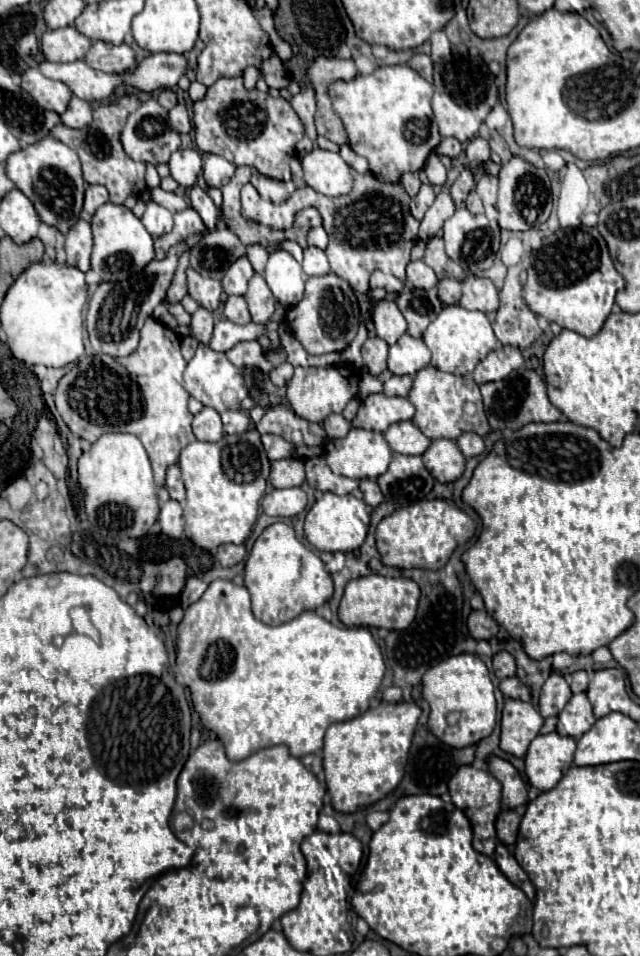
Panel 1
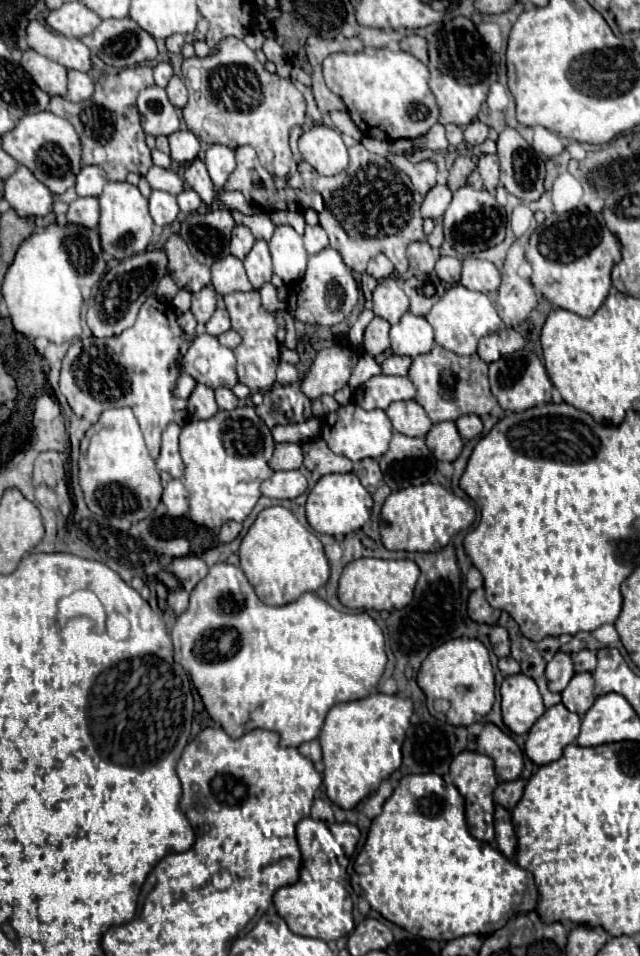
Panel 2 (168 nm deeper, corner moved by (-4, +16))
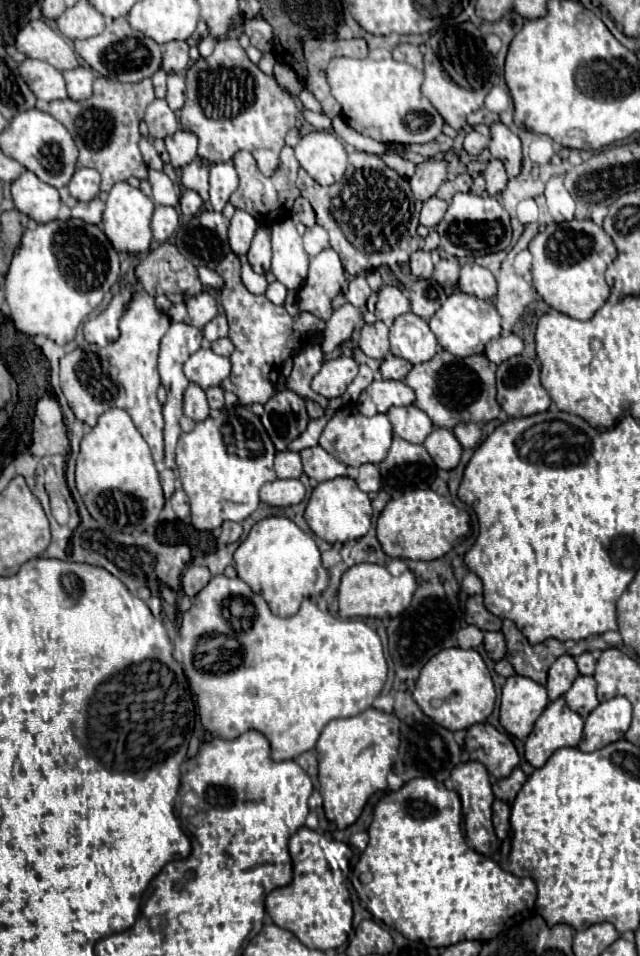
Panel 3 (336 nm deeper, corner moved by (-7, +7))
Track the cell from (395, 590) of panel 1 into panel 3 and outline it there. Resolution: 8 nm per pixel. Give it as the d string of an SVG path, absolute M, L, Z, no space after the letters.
M358 563L350 567L342 575L342 583L338 587L338 615L340 617L398 617L412 601L416 591L416 579L412 571L404 571L402 575L394 577L388 573L384 565L372 563Z

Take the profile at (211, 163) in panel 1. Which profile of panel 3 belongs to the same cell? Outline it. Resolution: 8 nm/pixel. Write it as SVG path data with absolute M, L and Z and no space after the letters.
M216 163L210 167L210 203L214 211L222 211L228 203L228 197L238 187L238 175L234 165L228 163Z

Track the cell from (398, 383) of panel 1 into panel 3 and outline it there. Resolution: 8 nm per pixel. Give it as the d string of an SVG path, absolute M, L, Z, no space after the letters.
M388 355L380 365L380 373L384 379L404 379L410 369L412 369L410 361L404 361L394 355Z

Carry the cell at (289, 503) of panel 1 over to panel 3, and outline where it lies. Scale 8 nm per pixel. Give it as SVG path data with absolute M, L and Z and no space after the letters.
M276 479L260 489L260 501L272 507L290 507L304 499L306 491L298 479Z

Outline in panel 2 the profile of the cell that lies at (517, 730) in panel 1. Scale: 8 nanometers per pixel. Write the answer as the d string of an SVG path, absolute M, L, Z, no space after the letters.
M525 674L507 676L501 684L501 710L503 722L511 732L527 734L545 712L537 684Z

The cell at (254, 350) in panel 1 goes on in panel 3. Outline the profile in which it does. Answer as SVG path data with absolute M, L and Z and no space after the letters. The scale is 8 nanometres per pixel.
M220 339L220 341L212 341L212 343L210 343L210 349L212 349L216 355L230 357L230 353L234 351L234 345L232 345L230 339Z

